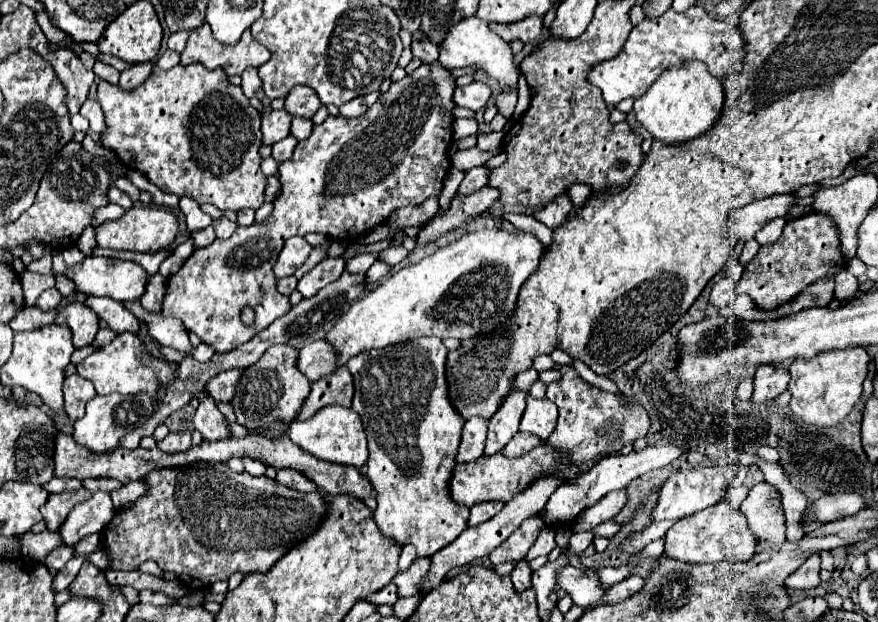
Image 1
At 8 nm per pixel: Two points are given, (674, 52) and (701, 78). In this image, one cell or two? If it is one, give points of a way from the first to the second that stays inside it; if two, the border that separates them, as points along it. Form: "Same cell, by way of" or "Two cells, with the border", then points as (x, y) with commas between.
Two cells, with the border (665, 71), (674, 66), (681, 66), (681, 63), (686, 62), (686, 60), (699, 60), (706, 63), (711, 75), (714, 75), (721, 81)

